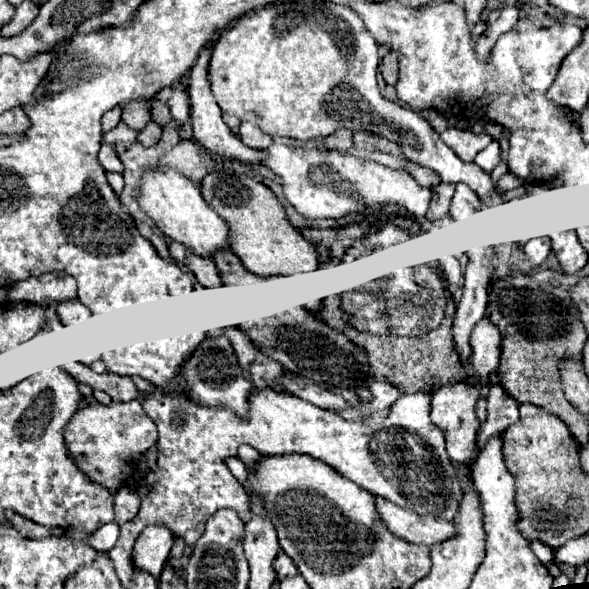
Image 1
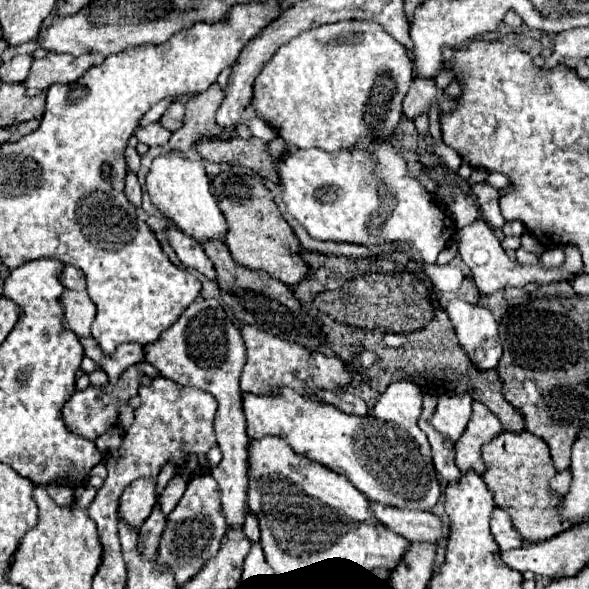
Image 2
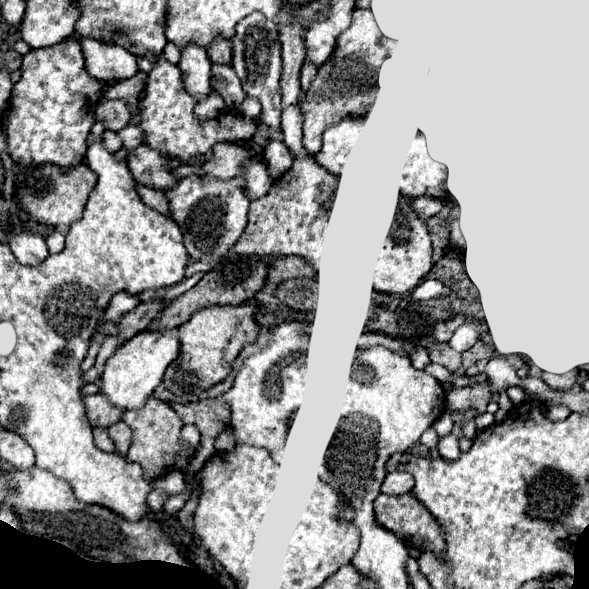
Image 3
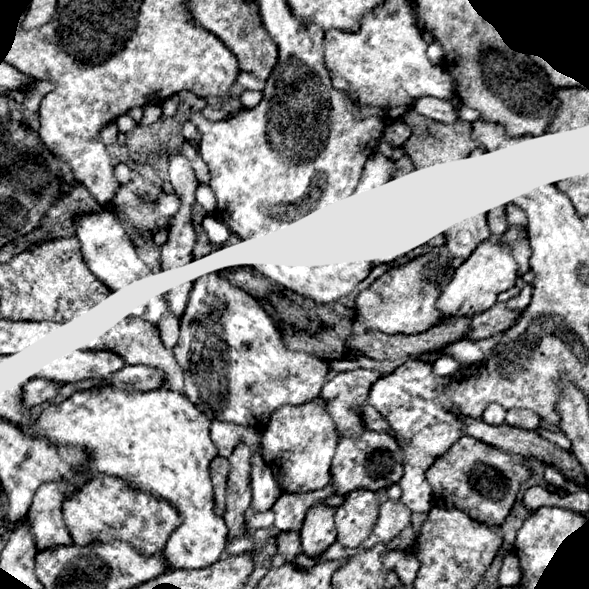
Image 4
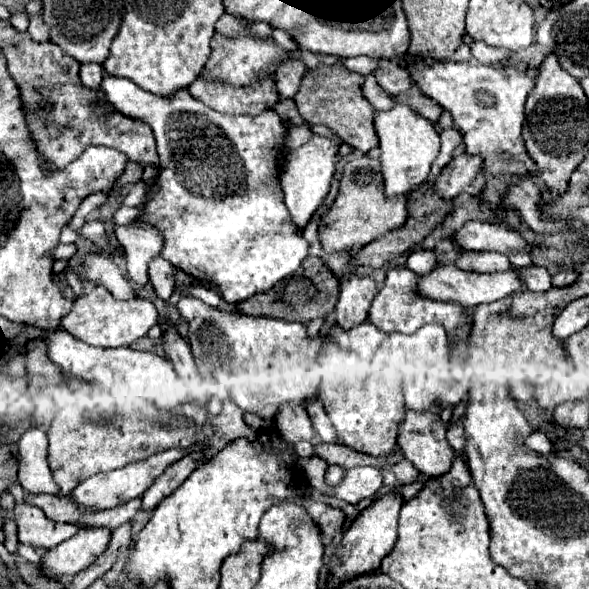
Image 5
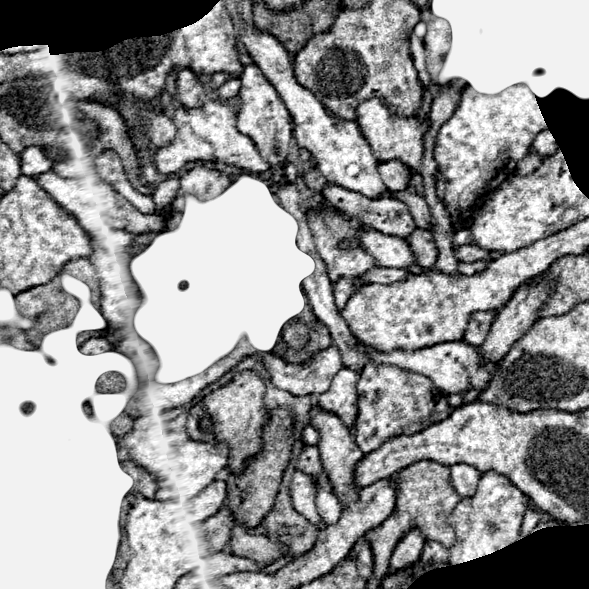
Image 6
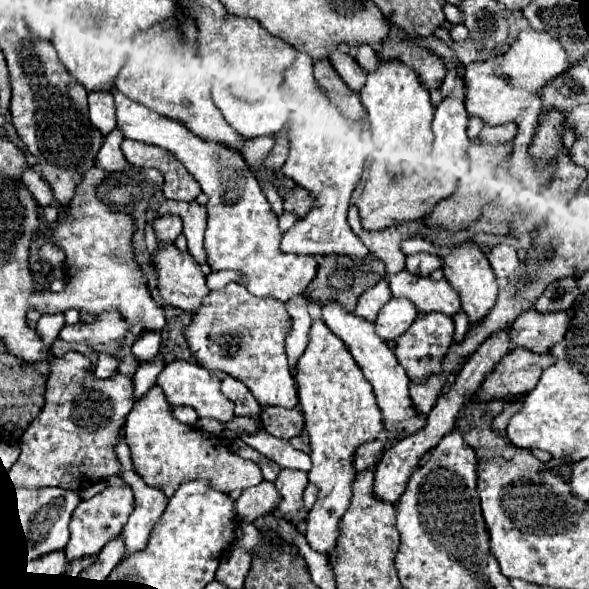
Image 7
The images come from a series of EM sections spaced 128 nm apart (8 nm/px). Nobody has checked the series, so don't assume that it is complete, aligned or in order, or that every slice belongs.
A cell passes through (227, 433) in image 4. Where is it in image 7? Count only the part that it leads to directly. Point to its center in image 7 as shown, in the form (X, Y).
(241, 336)

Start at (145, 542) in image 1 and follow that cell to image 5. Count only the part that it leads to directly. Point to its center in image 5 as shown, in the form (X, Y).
(422, 436)

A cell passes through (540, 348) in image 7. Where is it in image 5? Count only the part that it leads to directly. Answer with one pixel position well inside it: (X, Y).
(575, 317)

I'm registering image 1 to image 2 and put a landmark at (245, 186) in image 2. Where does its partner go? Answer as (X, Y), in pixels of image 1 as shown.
(227, 177)

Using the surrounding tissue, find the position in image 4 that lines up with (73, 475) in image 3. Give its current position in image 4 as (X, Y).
(552, 200)

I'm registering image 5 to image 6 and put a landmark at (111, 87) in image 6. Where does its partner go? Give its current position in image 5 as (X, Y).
(21, 185)

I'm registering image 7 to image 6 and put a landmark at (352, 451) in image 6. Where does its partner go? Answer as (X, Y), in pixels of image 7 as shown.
(459, 305)

